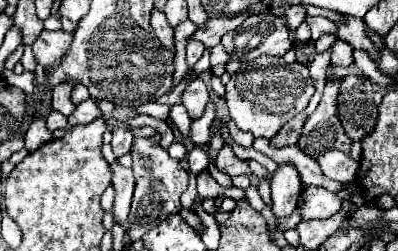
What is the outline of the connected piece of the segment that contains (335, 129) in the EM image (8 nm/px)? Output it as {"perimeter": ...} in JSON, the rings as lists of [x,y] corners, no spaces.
{"perimeter":[[[342,77],[328,79],[320,105],[302,127],[298,147],[312,159],[318,159],[330,149],[338,149],[346,155],[350,153],[350,139],[346,137],[346,131],[338,117],[338,93],[342,81]]]}

